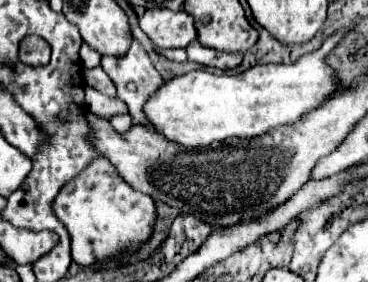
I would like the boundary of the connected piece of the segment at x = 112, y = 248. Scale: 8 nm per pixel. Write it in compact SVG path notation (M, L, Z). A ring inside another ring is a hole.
M104 158L92 160L80 174L64 184L56 196L54 212L70 232L74 262L82 266L138 250L138 246L150 238L156 222L154 200L128 186L118 170Z

